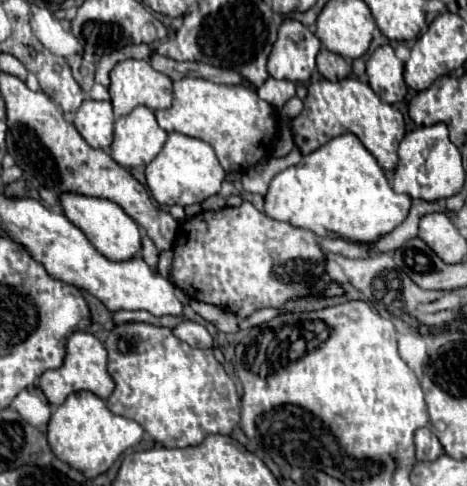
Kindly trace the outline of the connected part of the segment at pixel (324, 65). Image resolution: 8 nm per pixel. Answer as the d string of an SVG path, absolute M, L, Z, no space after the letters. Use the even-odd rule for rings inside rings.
M321 50L317 54L317 70L331 82L337 82L337 80L343 80L347 76L351 76L351 60L339 56L339 54L333 54L329 50Z

